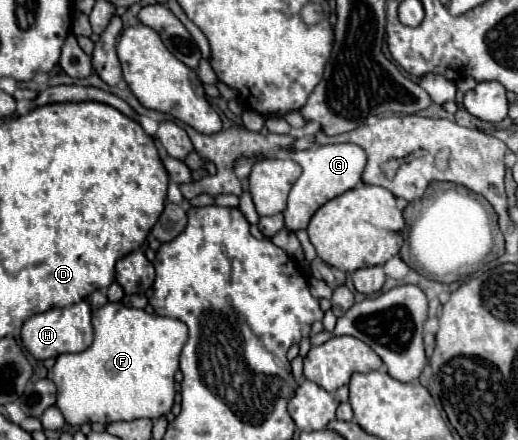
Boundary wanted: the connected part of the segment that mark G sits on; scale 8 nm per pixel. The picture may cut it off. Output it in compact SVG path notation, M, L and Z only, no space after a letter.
M340 143L340 145L322 145L306 151L290 153L290 157L302 167L302 175L292 185L292 191L288 195L288 207L284 211L284 225L286 231L296 233L300 229L306 229L312 215L330 199L354 189L360 183L366 155L364 151L354 143Z

